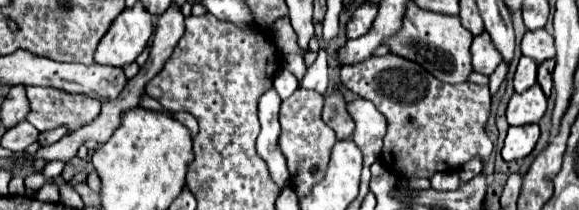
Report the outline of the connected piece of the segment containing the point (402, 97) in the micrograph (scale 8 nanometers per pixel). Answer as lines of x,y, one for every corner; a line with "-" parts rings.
395,53
373,57
361,65
341,67
341,83
351,91
355,91
357,95
361,95
363,99
369,99
371,103
375,103
375,107
385,115
387,135
385,135
381,159
385,167
389,167
393,173
399,173
405,177
429,179
437,171
455,171
467,161
471,161
473,157
479,157
483,163
487,163
493,151
493,143
485,133
485,123
491,107
491,93
487,85
475,85
475,83
445,85
415,61
409,61

